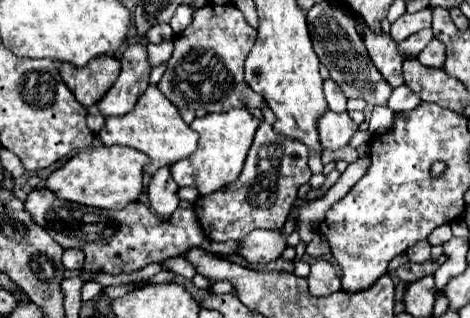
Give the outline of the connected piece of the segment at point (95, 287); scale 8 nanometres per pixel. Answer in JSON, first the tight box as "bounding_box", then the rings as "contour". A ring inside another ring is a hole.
{"bounding_box":[81,281,101,302],"contour":[[[95,281],[85,283],[81,291],[82,302],[93,300],[101,290],[101,285]]]}

